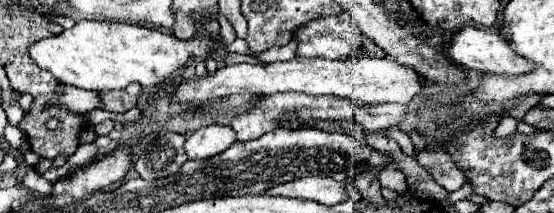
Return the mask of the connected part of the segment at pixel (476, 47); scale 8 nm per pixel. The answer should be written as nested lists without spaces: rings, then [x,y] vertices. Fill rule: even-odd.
[[[466,26],[452,34],[452,42],[448,46],[448,58],[464,68],[472,68],[478,72],[492,72],[492,74],[524,74],[534,68],[532,62],[514,54],[506,40],[502,38],[498,28],[474,28]]]

